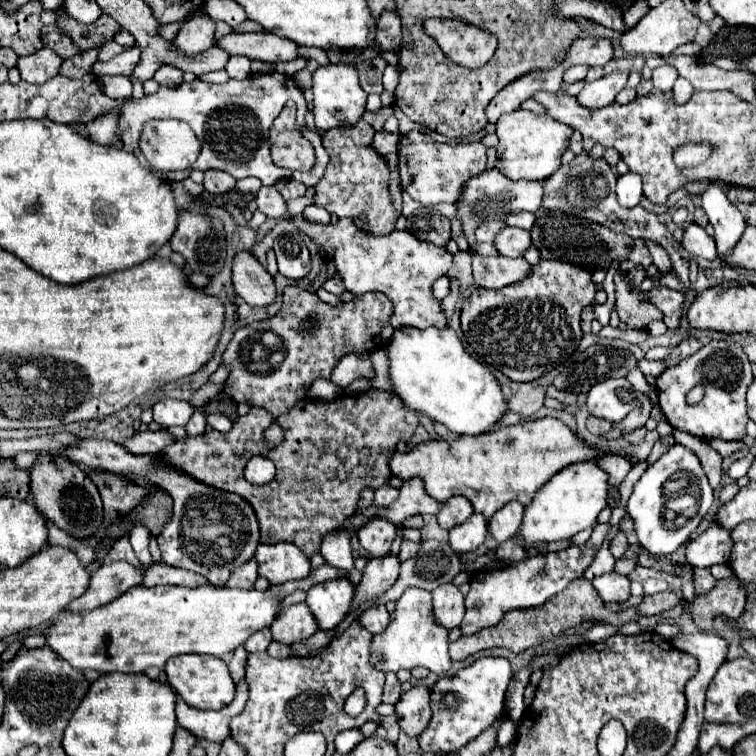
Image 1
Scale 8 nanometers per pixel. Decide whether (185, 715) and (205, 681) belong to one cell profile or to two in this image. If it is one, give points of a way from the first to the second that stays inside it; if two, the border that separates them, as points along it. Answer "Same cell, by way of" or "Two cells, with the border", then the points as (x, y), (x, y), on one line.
Two cells, with the border (182, 698), (183, 701), (189, 707), (201, 711), (218, 711), (228, 706), (228, 704), (232, 703), (232, 700), (234, 700), (235, 698), (236, 684)

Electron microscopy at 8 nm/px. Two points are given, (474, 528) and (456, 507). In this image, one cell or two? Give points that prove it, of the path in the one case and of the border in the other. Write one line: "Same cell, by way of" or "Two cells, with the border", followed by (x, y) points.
Two cells, with the border (449, 532), (452, 528), (467, 522), (468, 518), (471, 518), (471, 515), (475, 513)

